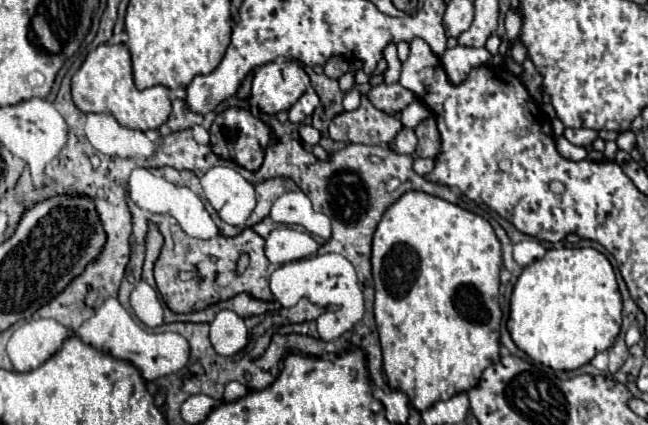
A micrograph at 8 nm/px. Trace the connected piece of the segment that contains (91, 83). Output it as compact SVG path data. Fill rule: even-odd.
M101 44L91 50L71 80L73 102L81 112L111 112L121 126L155 130L171 114L171 98L165 86L137 90L131 74L131 54L123 44Z

